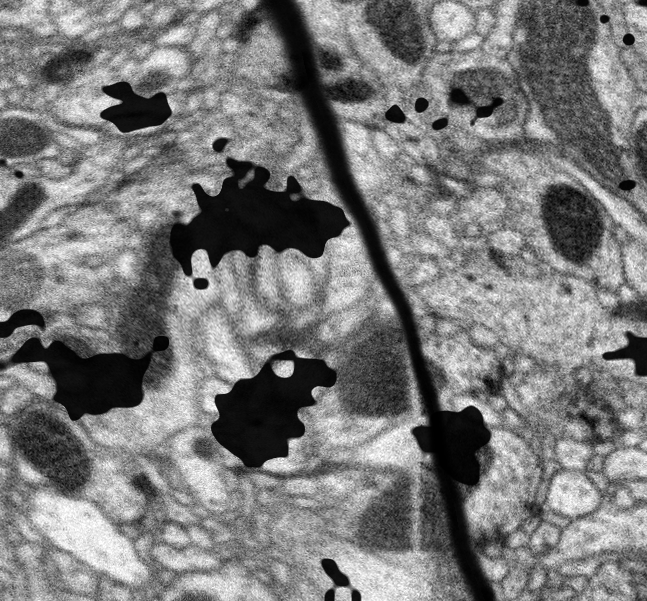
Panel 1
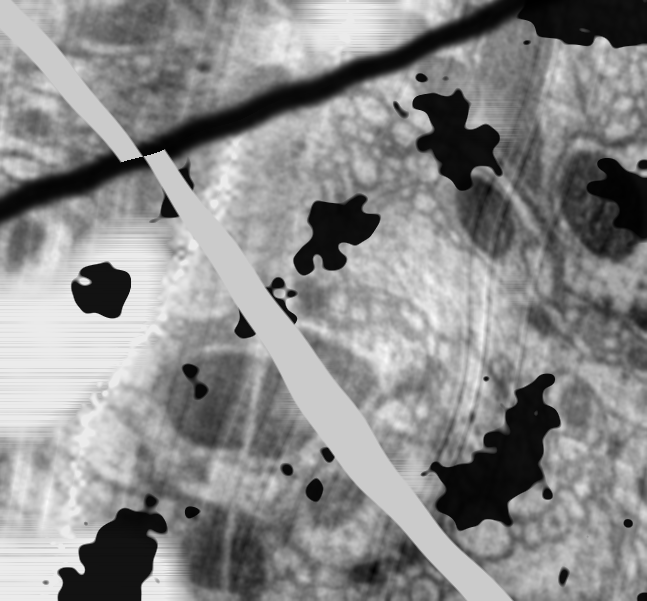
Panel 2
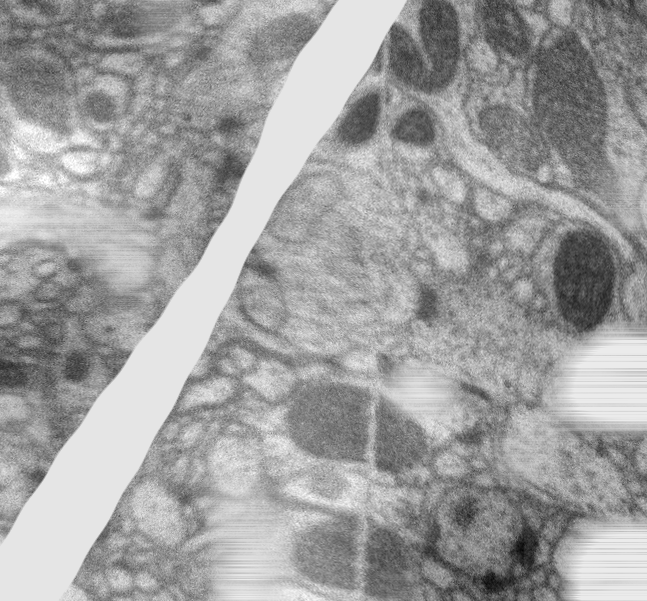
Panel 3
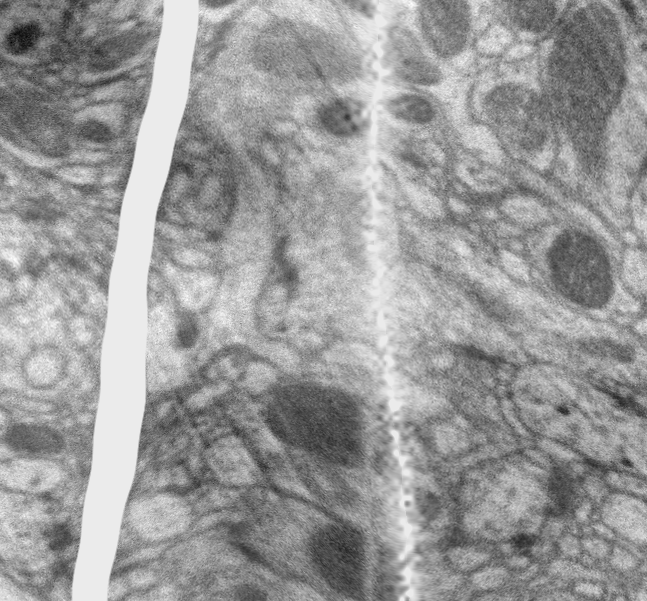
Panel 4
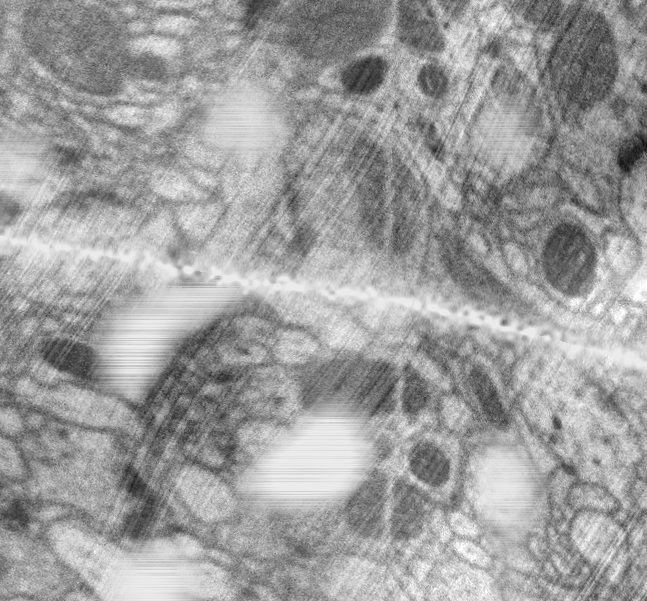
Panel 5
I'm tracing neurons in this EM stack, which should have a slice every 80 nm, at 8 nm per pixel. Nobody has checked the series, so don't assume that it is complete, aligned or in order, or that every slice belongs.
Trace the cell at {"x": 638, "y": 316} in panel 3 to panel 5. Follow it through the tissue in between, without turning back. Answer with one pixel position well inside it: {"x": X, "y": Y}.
{"x": 623, "y": 250}

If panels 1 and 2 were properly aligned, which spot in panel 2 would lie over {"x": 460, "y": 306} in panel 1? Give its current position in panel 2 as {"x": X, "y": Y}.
{"x": 383, "y": 272}

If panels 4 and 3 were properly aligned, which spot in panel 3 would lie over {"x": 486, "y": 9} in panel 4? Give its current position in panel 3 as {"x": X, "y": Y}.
{"x": 472, "y": 22}

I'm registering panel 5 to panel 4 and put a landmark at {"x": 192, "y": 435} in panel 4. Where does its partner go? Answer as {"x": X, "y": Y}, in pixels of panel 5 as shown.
{"x": 211, "y": 404}

